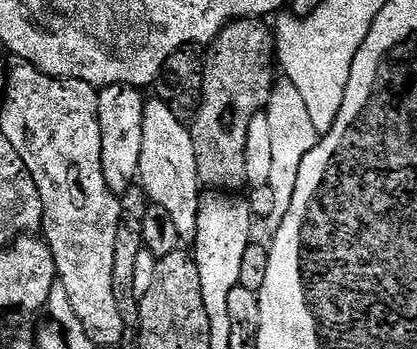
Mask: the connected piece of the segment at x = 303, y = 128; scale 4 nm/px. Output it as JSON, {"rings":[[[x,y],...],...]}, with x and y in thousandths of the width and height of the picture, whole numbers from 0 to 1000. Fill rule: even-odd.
{"rings":[[[679,223],[657,244],[643,287],[635,327],[650,364],[650,418],[655,427],[655,479],[640,536],[655,544],[655,613],[645,625],[652,645],[667,648],[693,613],[693,579],[703,579],[703,544],[712,544],[712,499],[722,487],[722,464],[731,464],[731,441],[751,430],[767,407],[770,384],[760,361],[741,338],[741,315],[731,315],[731,289],[722,284],[712,246]]]}

